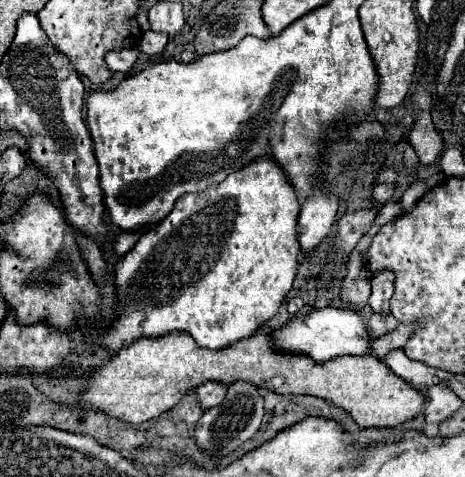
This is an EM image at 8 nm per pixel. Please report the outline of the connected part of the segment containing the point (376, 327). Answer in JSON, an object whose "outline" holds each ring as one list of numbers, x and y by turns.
{"outline":[[372,313,366,319,366,333,370,339,382,337,386,333,386,329,394,331,394,327,398,327,398,321,392,315,384,315,384,313]]}

